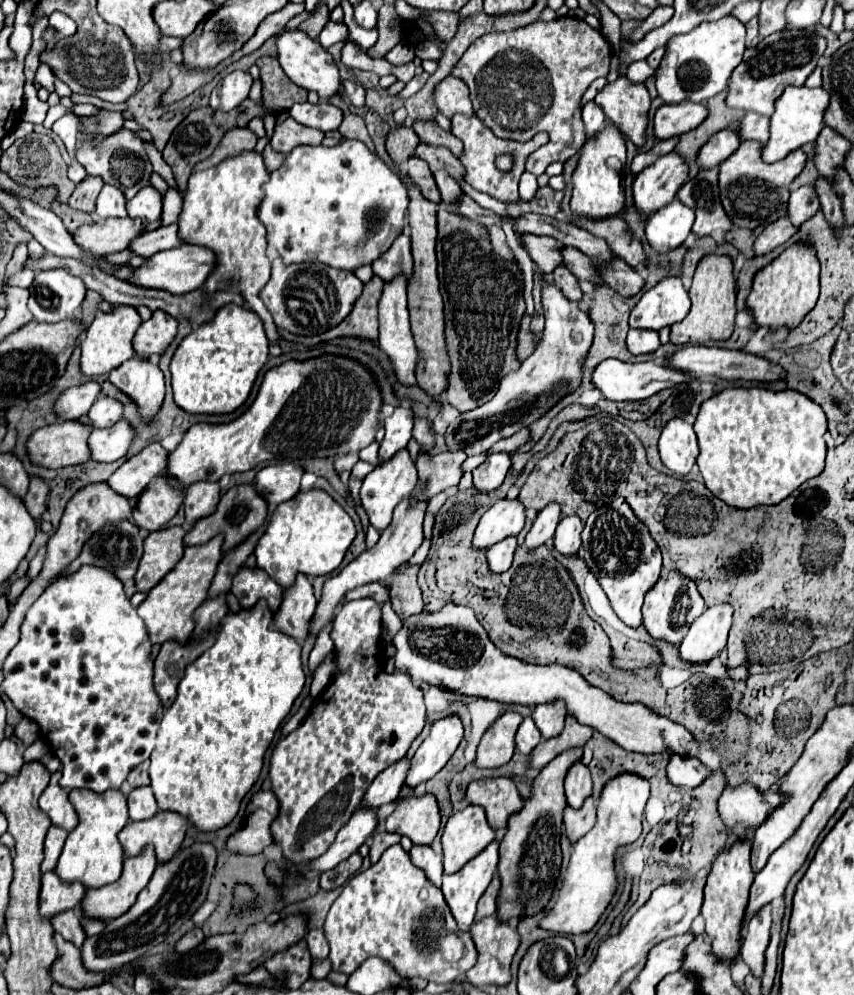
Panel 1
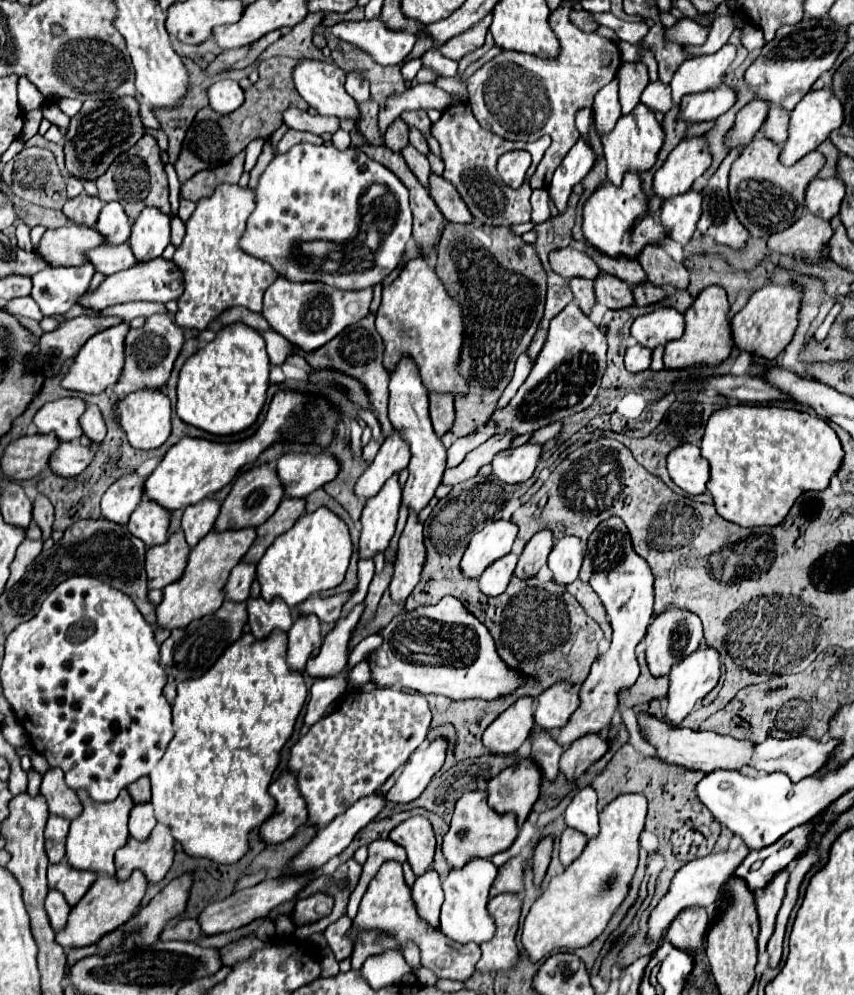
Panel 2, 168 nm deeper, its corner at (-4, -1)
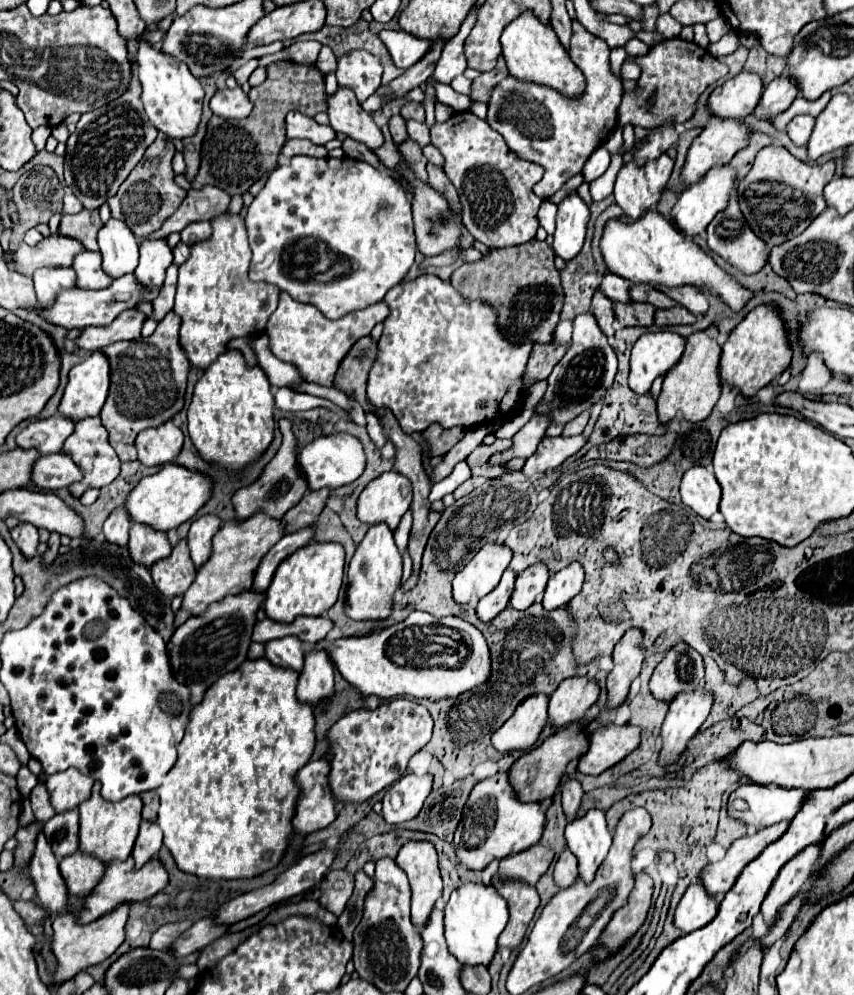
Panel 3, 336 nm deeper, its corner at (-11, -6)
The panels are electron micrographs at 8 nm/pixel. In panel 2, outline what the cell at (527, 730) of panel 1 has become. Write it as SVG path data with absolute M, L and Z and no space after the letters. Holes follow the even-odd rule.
M533 729L531 731L533 737L533 751L531 757L541 765L543 769L543 777L547 781L555 781L559 775L559 757L563 753L563 749L557 745L557 741L543 729Z

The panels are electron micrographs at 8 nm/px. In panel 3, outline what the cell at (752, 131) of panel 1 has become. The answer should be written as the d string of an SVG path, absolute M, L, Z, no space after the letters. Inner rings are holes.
M800 114L800 116L794 116L786 128L790 140L796 144L796 146L806 146L810 134L812 134L812 126L814 126L814 118L812 116L806 116L806 114Z

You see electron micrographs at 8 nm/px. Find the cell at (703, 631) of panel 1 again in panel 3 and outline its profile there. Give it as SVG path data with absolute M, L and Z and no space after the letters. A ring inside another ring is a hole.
M696 688L696 692L682 692L670 702L670 710L662 724L662 752L660 764L668 766L686 750L688 740L700 730L714 704L708 688Z

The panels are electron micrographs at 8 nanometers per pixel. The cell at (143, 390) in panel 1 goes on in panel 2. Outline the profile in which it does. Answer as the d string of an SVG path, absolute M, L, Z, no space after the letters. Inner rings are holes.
M137 391L119 403L121 427L135 449L157 449L171 435L171 405L161 391Z

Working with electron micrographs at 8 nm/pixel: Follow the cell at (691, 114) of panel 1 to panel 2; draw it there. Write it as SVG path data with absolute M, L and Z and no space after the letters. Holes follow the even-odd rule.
M721 83L709 91L685 95L681 101L679 117L687 123L711 121L729 111L735 105L735 101L737 101L737 91L727 83Z

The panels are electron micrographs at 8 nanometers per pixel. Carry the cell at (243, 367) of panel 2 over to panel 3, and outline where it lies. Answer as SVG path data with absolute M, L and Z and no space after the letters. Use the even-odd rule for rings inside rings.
M226 350L212 362L194 386L188 408L188 434L202 458L230 470L256 460L274 438L274 396L260 364L250 366L240 350Z

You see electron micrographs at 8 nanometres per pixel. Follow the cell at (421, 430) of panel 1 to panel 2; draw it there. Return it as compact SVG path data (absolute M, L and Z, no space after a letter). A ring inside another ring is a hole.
M403 357L397 365L397 371L391 375L389 383L389 421L399 431L403 441L409 445L411 451L411 463L409 463L409 479L403 489L403 503L407 507L413 507L415 511L421 511L429 499L435 495L435 489L441 483L443 471L445 471L445 447L441 445L441 439L433 435L433 427L429 423L429 397L427 391L417 375L417 365Z

